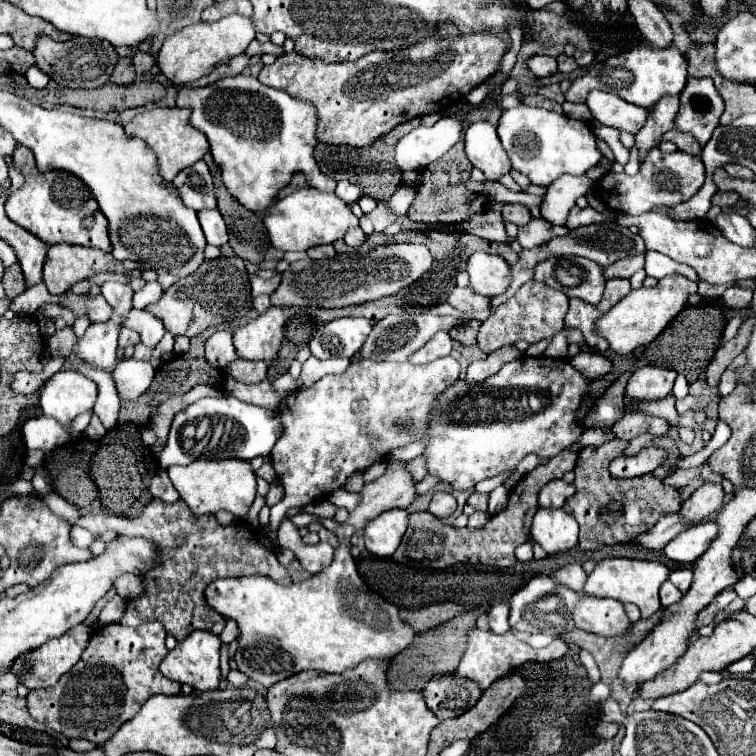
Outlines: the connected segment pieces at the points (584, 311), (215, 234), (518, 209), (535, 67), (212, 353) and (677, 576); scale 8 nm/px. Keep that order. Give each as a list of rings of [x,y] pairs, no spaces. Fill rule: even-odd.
[[[572,298],[570,300],[570,310],[566,314],[566,326],[568,328],[578,328],[588,346],[592,346],[600,352],[606,352],[608,350],[606,338],[600,338],[600,334],[596,334],[596,322],[600,320],[600,316],[602,314],[596,310],[596,306],[592,306],[584,300]]]
[[[200,210],[198,218],[200,218],[200,224],[206,234],[208,244],[224,246],[228,242],[228,230],[226,230],[224,218],[220,216],[218,210]]]
[[[504,204],[502,206],[502,216],[506,218],[506,222],[514,222],[516,226],[524,226],[532,220],[530,208],[524,206],[524,204]]]
[[[532,56],[528,60],[528,66],[538,78],[546,78],[546,76],[552,76],[558,72],[556,58],[552,58],[552,56]]]
[[[214,332],[206,340],[206,358],[210,360],[210,366],[216,370],[226,370],[226,366],[234,360],[238,360],[238,354],[232,344],[230,332]]]
[[[680,568],[680,570],[670,572],[670,582],[676,584],[678,590],[682,590],[682,594],[688,592],[688,588],[692,584],[692,570],[690,568]]]

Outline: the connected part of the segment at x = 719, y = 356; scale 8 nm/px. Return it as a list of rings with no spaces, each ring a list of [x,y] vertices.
[[[750,316],[746,322],[742,322],[738,334],[736,334],[730,342],[726,342],[724,346],[720,346],[720,348],[716,350],[712,362],[708,364],[708,380],[706,380],[706,382],[708,382],[710,388],[716,388],[716,386],[718,386],[720,374],[722,374],[722,372],[732,364],[732,360],[748,346],[750,334],[752,334],[752,316]]]

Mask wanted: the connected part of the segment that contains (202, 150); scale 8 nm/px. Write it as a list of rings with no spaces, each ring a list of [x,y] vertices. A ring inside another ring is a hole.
[[[152,108],[152,110],[146,110],[138,116],[134,116],[126,126],[124,126],[126,134],[128,136],[138,136],[142,138],[158,156],[158,164],[160,164],[160,174],[166,182],[172,182],[174,176],[192,166],[194,162],[198,162],[208,150],[208,140],[206,136],[196,130],[192,124],[190,124],[190,110],[188,108]]]

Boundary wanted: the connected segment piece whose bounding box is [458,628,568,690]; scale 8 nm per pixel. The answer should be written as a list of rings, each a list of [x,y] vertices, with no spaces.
[[[472,628],[468,638],[470,638],[468,640],[468,648],[466,648],[466,652],[464,652],[464,656],[462,656],[460,664],[458,664],[458,674],[474,680],[482,690],[490,688],[498,678],[510,674],[514,668],[518,668],[524,662],[532,662],[532,660],[550,662],[550,660],[562,658],[568,652],[568,644],[562,638],[552,640],[552,644],[548,644],[542,650],[534,650],[532,646],[524,644],[522,640],[518,640],[512,632],[506,632],[506,634],[498,636],[494,632],[482,632],[478,628]]]

